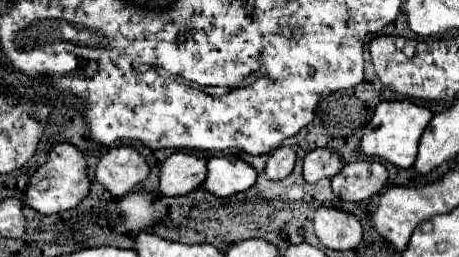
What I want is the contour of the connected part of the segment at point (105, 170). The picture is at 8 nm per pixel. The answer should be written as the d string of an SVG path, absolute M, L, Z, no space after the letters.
M131 147L109 149L95 167L95 179L115 197L129 193L149 173L145 157Z

